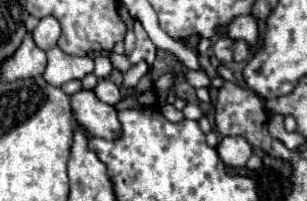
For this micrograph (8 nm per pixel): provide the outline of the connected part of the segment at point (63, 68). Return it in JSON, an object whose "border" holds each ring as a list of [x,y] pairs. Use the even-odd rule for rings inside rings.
{"border":[[[55,49],[47,51],[47,69],[43,73],[43,79],[53,85],[53,87],[61,87],[63,83],[71,81],[71,79],[83,79],[85,75],[93,73],[93,59],[91,57],[75,57],[75,55],[67,55],[63,51],[57,53]]]}

